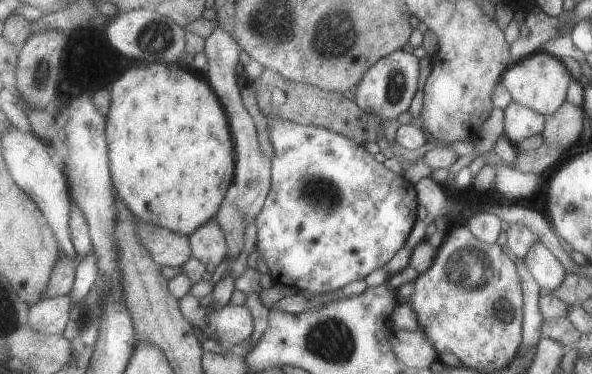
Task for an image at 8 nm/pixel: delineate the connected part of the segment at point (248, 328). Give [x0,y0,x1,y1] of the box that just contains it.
[208,304,255,346]

